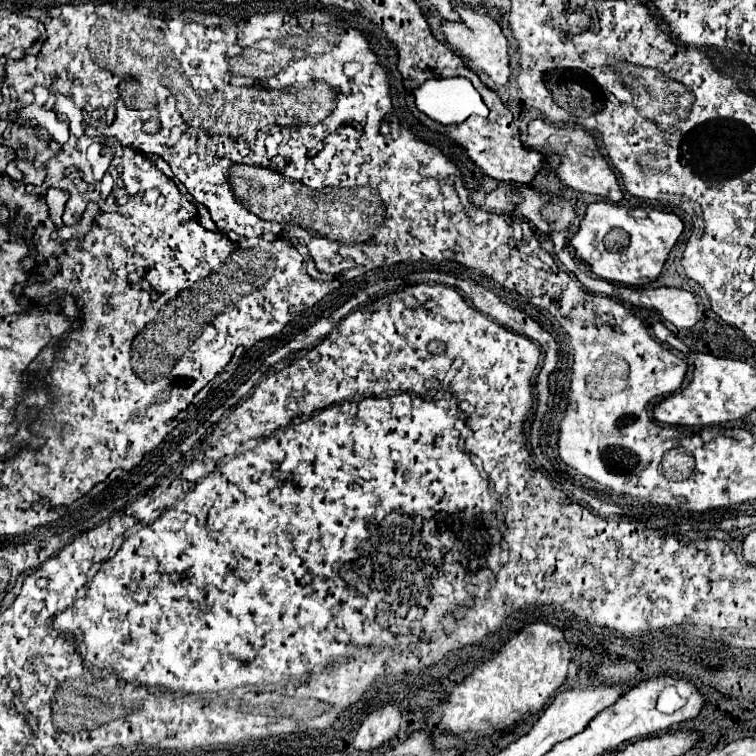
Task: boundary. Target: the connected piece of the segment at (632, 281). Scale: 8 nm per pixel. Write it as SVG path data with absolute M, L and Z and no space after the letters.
M605 200L587 206L585 218L579 224L577 234L571 238L571 246L575 248L577 258L585 260L595 276L627 286L647 286L659 278L671 248L683 232L683 222L673 212L661 212L649 206L637 208L645 209L647 214L635 218L625 206Z

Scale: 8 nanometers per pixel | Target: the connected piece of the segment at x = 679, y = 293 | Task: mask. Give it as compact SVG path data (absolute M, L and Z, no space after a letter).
M647 287L645 293L651 298L653 308L679 330L687 330L699 320L697 300L691 292L674 287Z

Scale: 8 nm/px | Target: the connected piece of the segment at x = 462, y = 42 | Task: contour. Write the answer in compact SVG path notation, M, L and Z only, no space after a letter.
M465 12L463 20L459 22L449 22L443 20L441 22L441 32L445 36L445 40L463 56L469 58L477 68L481 68L495 84L503 86L509 80L509 44L505 34L501 32L499 24L495 20L491 20L489 16L481 16L481 14L473 14L473 12Z

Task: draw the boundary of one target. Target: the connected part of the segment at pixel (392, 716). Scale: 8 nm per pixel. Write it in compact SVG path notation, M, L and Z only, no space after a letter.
M387 704L379 710L375 710L361 724L361 728L353 740L355 750L371 752L381 746L387 746L391 742L391 738L399 732L399 724L401 724L401 714L399 714L397 706Z

